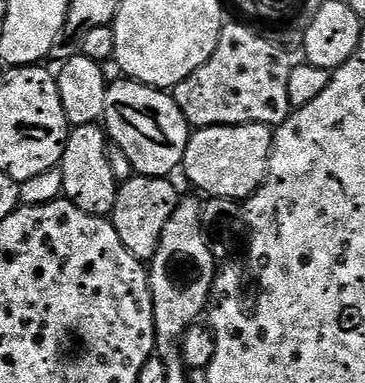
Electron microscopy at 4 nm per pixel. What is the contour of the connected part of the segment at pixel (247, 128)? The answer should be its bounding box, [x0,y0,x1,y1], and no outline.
[182,123,273,201]

